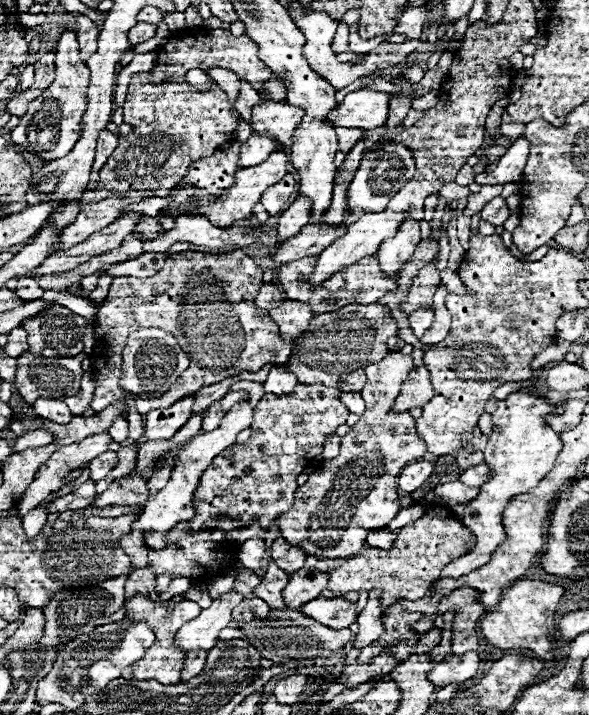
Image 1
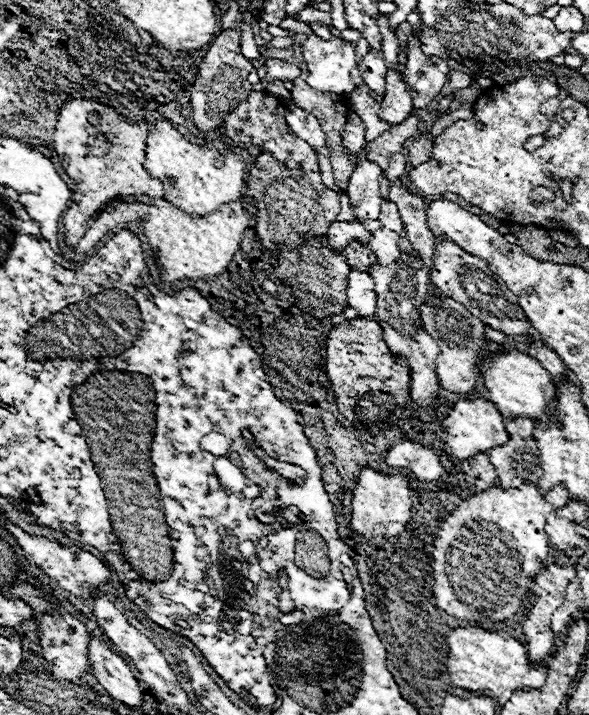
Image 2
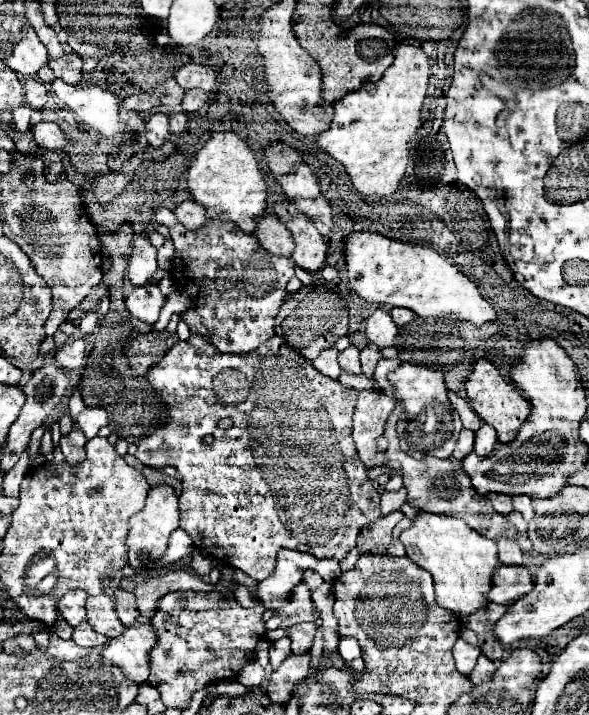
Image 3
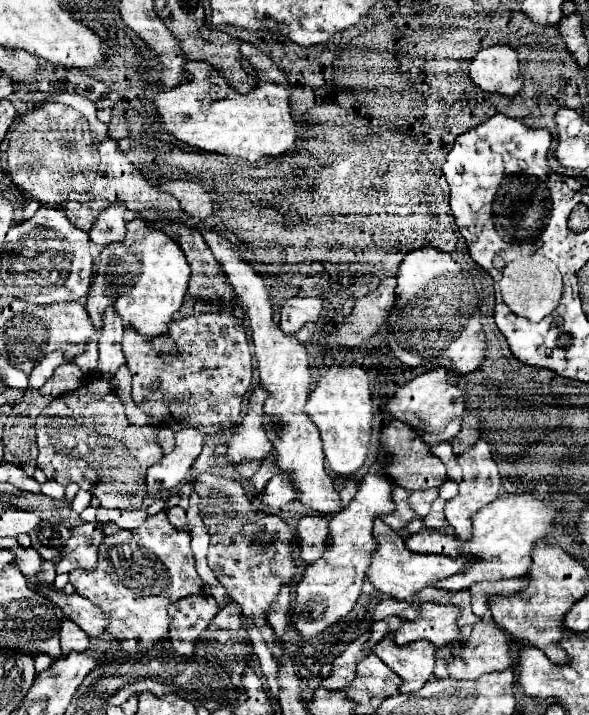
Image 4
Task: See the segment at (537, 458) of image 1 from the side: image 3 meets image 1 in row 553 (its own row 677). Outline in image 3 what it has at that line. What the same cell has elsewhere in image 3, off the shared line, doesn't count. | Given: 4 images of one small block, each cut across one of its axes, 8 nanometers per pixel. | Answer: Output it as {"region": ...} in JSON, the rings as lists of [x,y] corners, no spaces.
{"region":[[[481,654],[478,662],[476,662],[476,668],[474,668],[472,674],[470,674],[470,680],[472,680],[474,684],[488,682],[488,680],[492,680],[494,672],[496,672],[496,662],[492,662],[490,658],[486,658],[484,654]]]}

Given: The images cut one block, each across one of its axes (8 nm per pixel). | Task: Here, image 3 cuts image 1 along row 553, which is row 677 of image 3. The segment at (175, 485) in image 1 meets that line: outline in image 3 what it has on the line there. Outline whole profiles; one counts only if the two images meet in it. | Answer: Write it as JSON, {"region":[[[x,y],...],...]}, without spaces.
{"region":[[[150,624],[126,628],[126,632],[102,650],[102,656],[118,666],[130,682],[144,684],[150,674],[150,652],[158,644],[158,632]]]}

